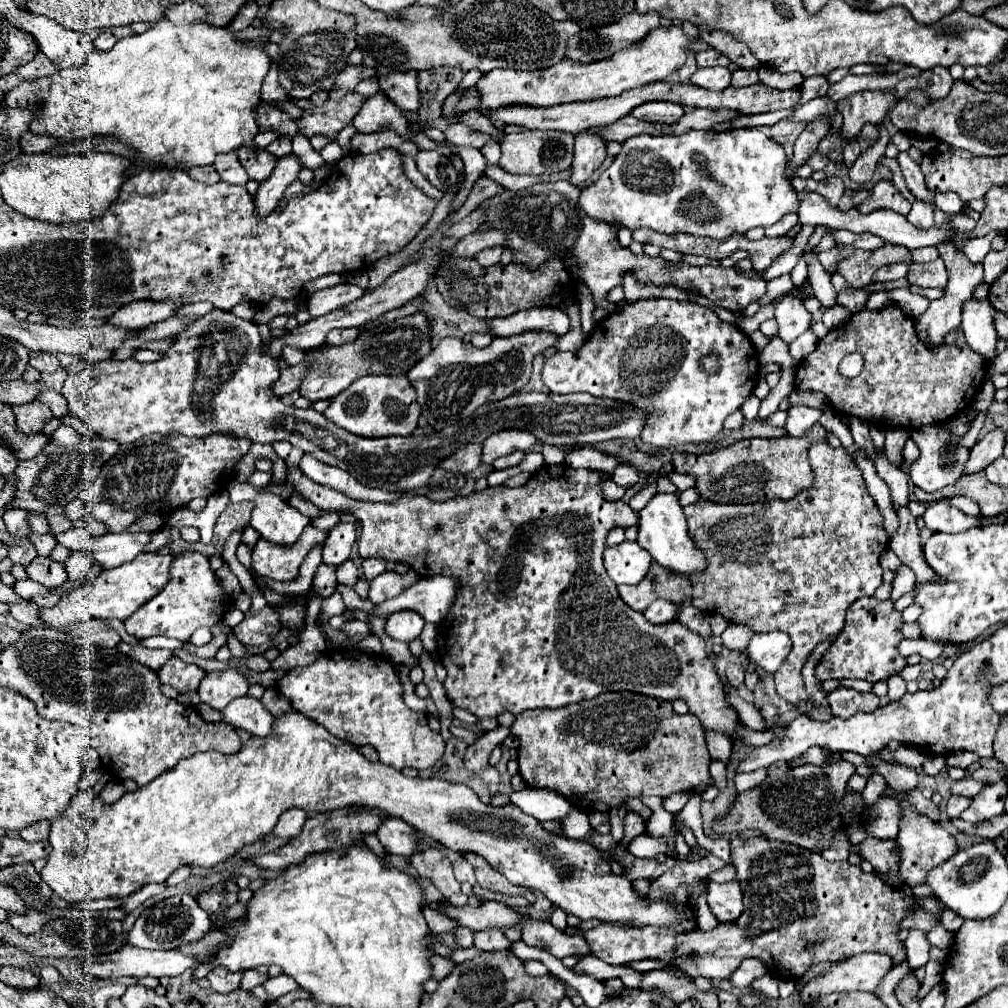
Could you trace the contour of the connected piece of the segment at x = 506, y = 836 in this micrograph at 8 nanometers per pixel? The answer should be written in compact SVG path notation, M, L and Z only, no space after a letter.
M288 710L284 712L282 716L276 718L276 730L272 730L272 736L268 738L248 738L242 748L236 752L236 754L220 754L216 750L212 752L198 752L190 758L184 758L178 762L178 766L174 766L172 770L166 770L164 774L160 774L158 778L154 778L152 782L148 782L146 786L140 786L132 792L126 792L116 804L108 806L104 804L98 796L94 796L92 792L78 792L76 798L72 798L72 802L68 804L68 810L64 810L64 814L60 818L56 818L56 822L50 822L50 844L52 844L52 852L48 856L48 862L46 866L42 868L40 876L42 880L54 890L54 894L58 894L60 898L76 904L76 902L86 902L86 900L98 900L98 898L126 898L130 894L134 894L136 890L140 890L144 884L150 884L150 882L164 882L180 864L196 864L196 866L204 866L204 868L212 868L220 862L224 862L226 858L230 858L236 850L240 850L244 844L252 844L254 840L258 840L260 836L272 832L274 824L278 822L280 814L288 808L302 808L310 814L324 814L324 812L332 812L336 808L344 808L344 806L368 806L368 808L380 808L384 812L388 812L390 816L396 816L396 818L402 818L404 822L408 822L410 826L426 832L430 838L434 838L436 842L444 844L446 848L450 850L458 850L458 852L476 852L480 854L482 858L486 858L498 872L502 872L512 884L516 886L524 886L524 888L534 888L534 890L540 890L554 906L560 906L566 914L574 914L578 916L580 920L590 920L590 918L596 918L600 922L610 922L610 924L622 924L622 926L632 926L632 928L644 928L644 926L672 926L676 922L682 922L684 920L684 914L680 914L676 910L676 898L666 896L666 898L660 898L660 900L646 900L642 896L638 896L632 888L632 882L626 878L626 876L616 876L612 874L610 870L610 862L602 858L600 850L590 844L588 840L576 840L576 838L566 838L566 836L558 836L554 832L548 832L542 828L542 824L524 814L518 806L514 804L506 804L502 808L494 808L494 806L486 806L478 800L478 796L464 784L450 784L446 780L436 780L436 778L406 778L402 776L402 772L398 772L396 768L392 766L384 766L382 762L380 764L374 764L370 760L366 760L360 750L356 746L352 746L350 742L344 742L336 736L332 736L324 726L320 726L318 722L310 720L308 716L296 712L296 710Z

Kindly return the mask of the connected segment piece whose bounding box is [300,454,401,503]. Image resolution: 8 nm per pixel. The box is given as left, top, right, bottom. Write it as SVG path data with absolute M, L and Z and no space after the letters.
M302 456L300 460L300 470L316 484L338 490L354 500L362 500L362 502L396 502L401 493L389 492L386 490L372 490L372 488L364 488L360 482L356 482L352 476L348 476L348 472L344 474L344 470L340 468L332 468L328 464L320 464L320 460L316 460L314 456Z

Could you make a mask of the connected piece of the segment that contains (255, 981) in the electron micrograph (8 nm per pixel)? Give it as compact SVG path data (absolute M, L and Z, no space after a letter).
M244 970L244 972L242 972L240 990L246 990L246 992L250 992L254 986L262 984L266 978L268 978L268 974L260 974L260 972L256 972L256 970Z

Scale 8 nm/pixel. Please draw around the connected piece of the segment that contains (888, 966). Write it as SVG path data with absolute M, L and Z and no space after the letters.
M864 952L856 954L846 962L836 964L830 972L814 978L800 992L802 1002L812 1002L818 996L832 992L874 992L882 978L894 968L892 958L888 954Z

